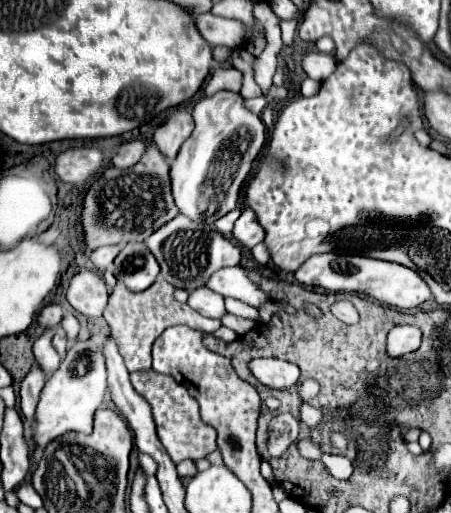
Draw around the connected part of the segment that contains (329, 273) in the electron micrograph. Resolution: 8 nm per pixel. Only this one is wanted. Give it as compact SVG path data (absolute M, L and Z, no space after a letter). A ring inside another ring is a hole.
M322 253L312 255L296 273L294 277L308 285L308 287L322 287L330 293L364 293L368 297L378 299L390 307L398 309L414 309L420 307L424 301L432 299L432 289L428 283L414 271L398 263L380 261L362 255L338 255L338 253Z

